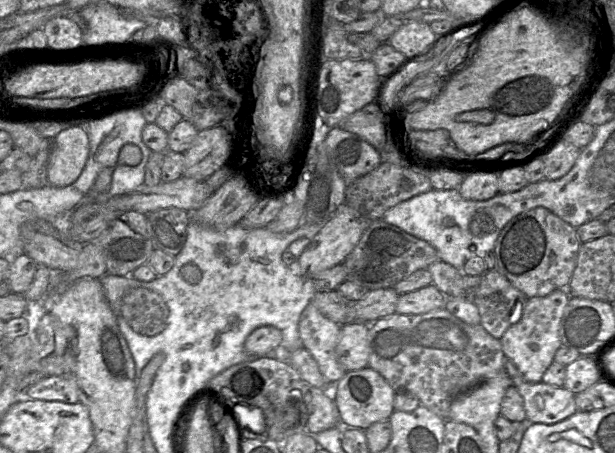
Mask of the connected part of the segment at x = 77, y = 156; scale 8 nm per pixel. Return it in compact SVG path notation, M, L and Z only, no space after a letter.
M73 126L61 131L51 140L48 184L65 187L74 183L85 167L89 151L89 137L83 128Z

